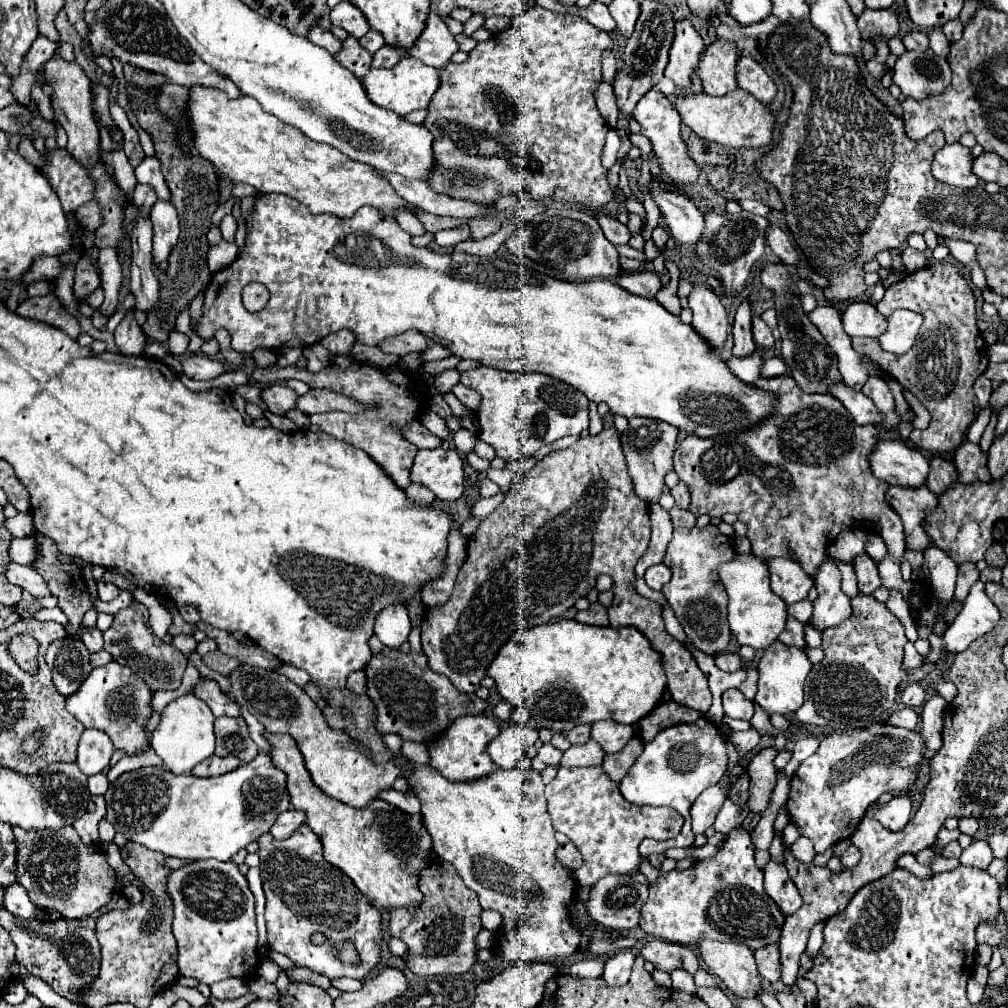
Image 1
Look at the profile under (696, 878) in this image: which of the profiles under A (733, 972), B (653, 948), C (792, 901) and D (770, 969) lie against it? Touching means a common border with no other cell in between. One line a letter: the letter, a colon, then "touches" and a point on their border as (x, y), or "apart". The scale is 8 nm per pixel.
A: touches (725, 941)
B: touches (672, 941)
C: touches (769, 896)
D: touches (765, 945)

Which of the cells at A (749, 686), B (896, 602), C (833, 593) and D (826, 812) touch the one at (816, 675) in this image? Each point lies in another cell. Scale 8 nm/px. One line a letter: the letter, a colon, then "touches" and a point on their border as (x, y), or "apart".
A: apart
B: touches (897, 619)
C: touches (843, 620)
D: touches (854, 729)

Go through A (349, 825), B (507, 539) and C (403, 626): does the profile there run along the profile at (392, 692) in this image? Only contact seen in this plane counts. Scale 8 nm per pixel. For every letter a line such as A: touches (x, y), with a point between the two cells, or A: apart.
A: apart
B: touches (444, 675)
C: touches (391, 647)

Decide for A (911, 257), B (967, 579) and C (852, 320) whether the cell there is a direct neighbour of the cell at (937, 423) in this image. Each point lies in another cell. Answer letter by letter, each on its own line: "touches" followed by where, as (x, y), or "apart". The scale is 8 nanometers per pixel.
A: touches (918, 269)
B: apart
C: touches (865, 336)

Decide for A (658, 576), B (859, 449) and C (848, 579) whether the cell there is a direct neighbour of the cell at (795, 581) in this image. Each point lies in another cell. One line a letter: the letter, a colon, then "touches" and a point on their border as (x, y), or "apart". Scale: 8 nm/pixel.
A: apart
B: touches (795, 561)
C: apart

